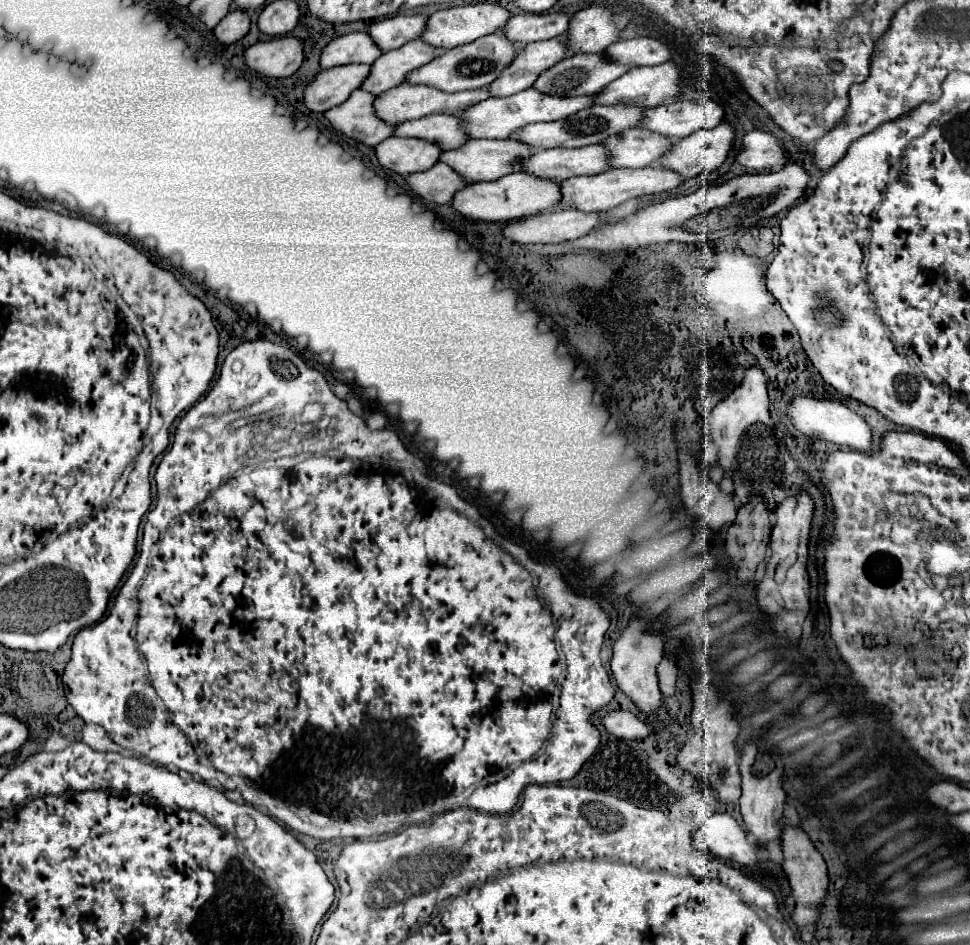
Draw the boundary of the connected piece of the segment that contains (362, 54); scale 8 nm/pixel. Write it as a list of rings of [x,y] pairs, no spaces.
[[[352,32],[334,38],[320,54],[320,68],[332,68],[340,64],[372,64],[380,56],[380,48],[366,32]]]

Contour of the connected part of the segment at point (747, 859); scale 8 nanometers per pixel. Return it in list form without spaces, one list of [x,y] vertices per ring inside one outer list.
[[[712,814],[694,834],[694,846],[714,856],[752,866],[758,862],[758,842],[750,842],[742,826],[730,814]]]

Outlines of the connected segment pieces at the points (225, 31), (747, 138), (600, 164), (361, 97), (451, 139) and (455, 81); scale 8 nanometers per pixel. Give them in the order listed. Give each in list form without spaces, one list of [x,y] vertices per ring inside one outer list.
[[[232,10],[228,12],[228,16],[224,16],[224,20],[220,20],[220,24],[214,28],[214,36],[220,44],[234,44],[238,40],[242,40],[248,34],[250,28],[250,18],[246,12],[240,10]]]
[[[754,128],[742,136],[742,148],[736,152],[734,160],[748,170],[782,168],[786,164],[786,154],[782,142],[776,136]]]
[[[602,144],[582,148],[550,148],[532,152],[520,160],[522,172],[542,180],[568,180],[572,176],[590,176],[608,170],[608,152]]]
[[[356,90],[346,102],[324,112],[324,116],[336,130],[346,134],[348,138],[374,148],[376,144],[392,136],[394,126],[388,126],[380,118],[376,118],[376,114],[372,112],[372,100],[374,94]]]
[[[432,114],[420,120],[408,120],[394,128],[394,136],[402,138],[420,138],[436,144],[442,150],[452,150],[458,144],[468,140],[466,132],[462,130],[462,120],[458,116],[444,116]]]
[[[500,32],[488,34],[470,44],[438,52],[438,56],[432,58],[428,64],[412,70],[404,82],[430,86],[430,88],[436,88],[442,92],[476,90],[476,88],[482,88],[482,86],[490,84],[492,80],[496,80],[496,76],[502,72],[502,68],[506,68],[512,62],[512,58],[516,56],[518,50],[520,48],[516,44],[508,44],[508,40],[504,40],[504,36],[500,36]]]

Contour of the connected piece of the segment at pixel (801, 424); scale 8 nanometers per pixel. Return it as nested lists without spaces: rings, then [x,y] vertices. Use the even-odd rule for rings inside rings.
[[[798,394],[788,402],[788,418],[792,420],[792,424],[796,426],[796,430],[800,430],[804,436],[814,436],[814,438],[822,438],[822,440],[830,440],[834,444],[840,446],[850,446],[854,450],[868,450],[870,448],[870,426],[852,410],[848,410],[844,404],[836,402],[836,400],[818,400],[812,396],[804,396]]]

